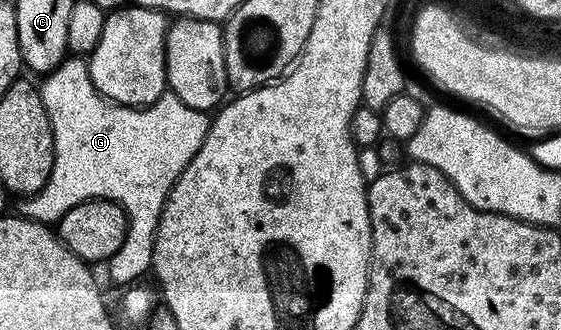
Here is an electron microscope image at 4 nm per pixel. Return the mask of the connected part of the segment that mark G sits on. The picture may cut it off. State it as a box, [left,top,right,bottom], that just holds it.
[22,55,211,283]

